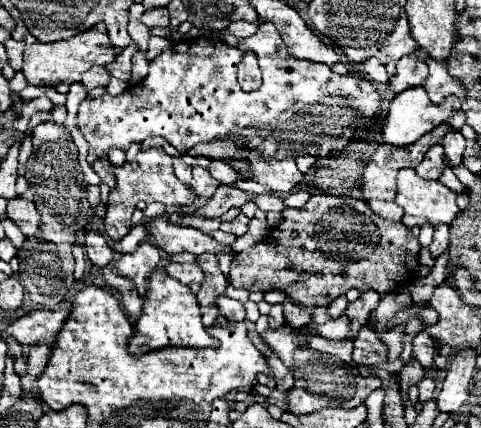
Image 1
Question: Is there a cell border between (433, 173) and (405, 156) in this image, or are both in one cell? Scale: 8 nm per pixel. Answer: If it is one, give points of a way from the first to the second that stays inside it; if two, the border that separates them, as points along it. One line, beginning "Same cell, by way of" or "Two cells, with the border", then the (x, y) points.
Two cells, with the border (414, 168), (419, 166), (419, 163), (424, 159), (425, 153), (433, 145), (442, 144)

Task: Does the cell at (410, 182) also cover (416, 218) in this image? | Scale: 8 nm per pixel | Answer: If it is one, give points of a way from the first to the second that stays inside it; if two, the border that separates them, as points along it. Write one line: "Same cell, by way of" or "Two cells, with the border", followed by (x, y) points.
Same cell, by way of (419, 219)

